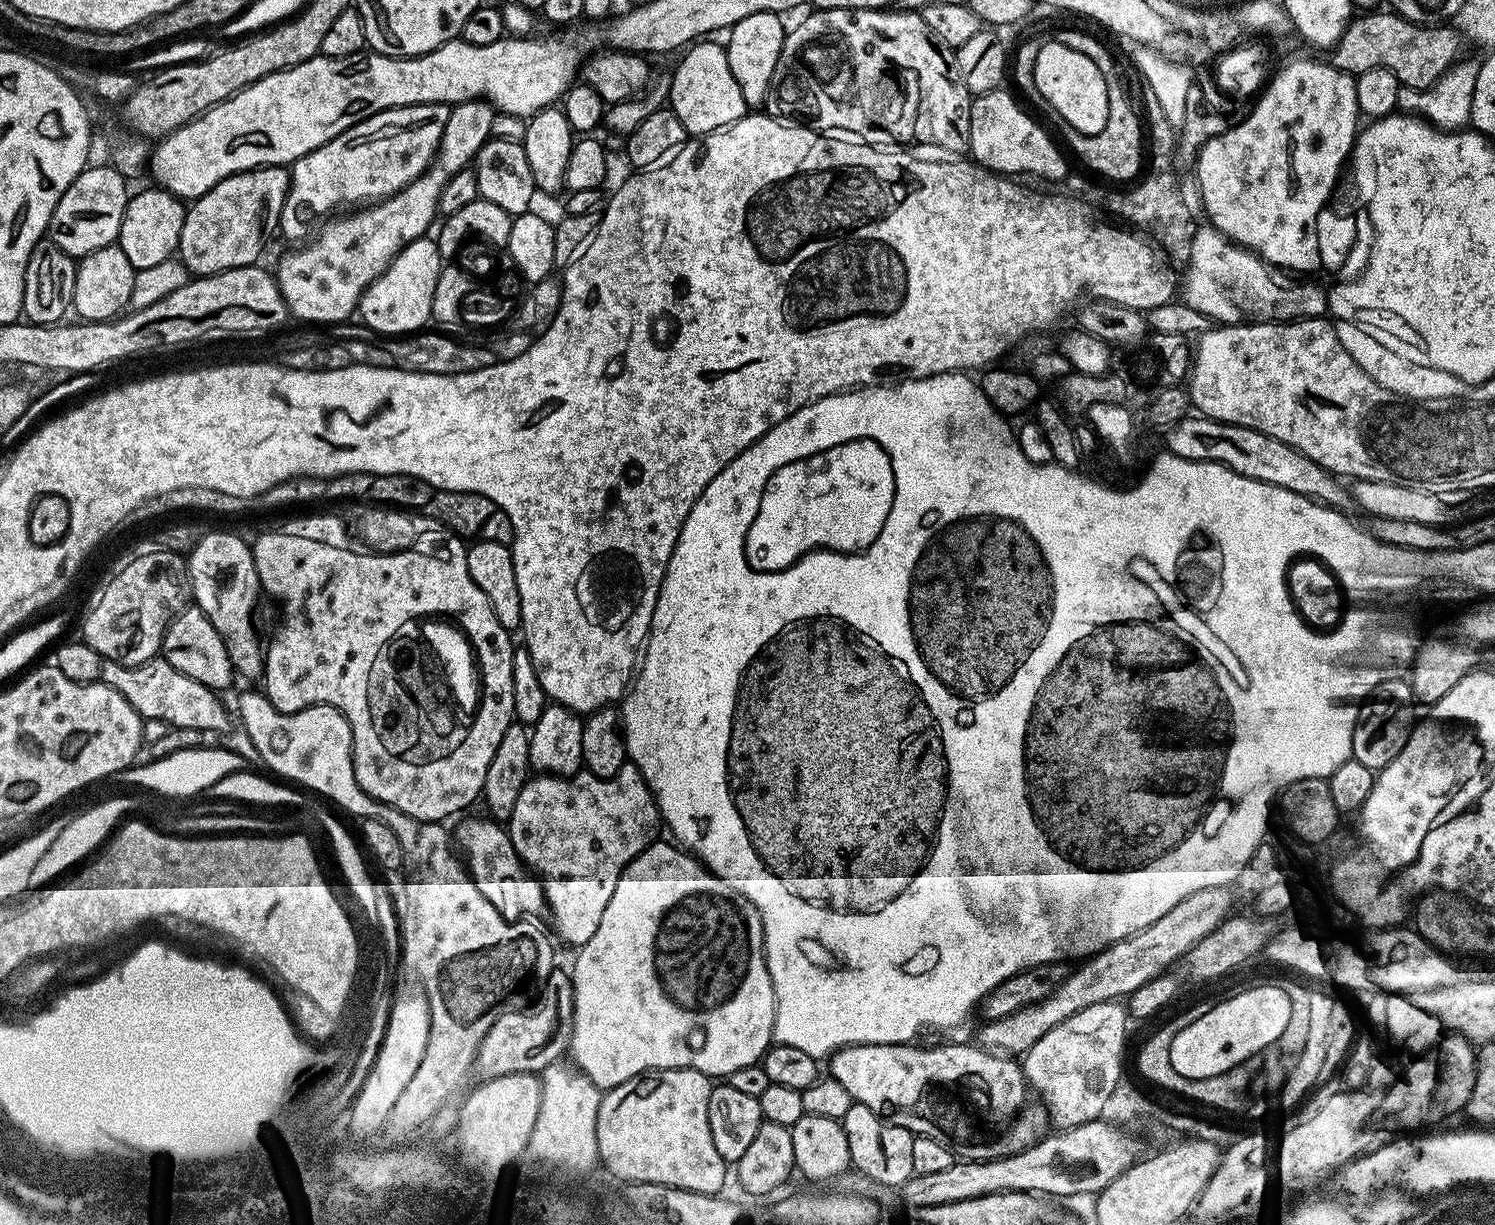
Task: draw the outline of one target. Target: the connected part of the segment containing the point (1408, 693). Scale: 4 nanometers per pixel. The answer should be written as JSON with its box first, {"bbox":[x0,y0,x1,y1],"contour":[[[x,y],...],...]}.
{"bbox":[1352,679,1418,770],"contour":[[[1407,679],[1387,680],[1378,685],[1369,696],[1364,697],[1360,705],[1352,739],[1352,759],[1373,770],[1385,768],[1390,762],[1394,762],[1394,758],[1398,758],[1398,750],[1406,746],[1417,723],[1416,708],[1418,709],[1418,704]]]}

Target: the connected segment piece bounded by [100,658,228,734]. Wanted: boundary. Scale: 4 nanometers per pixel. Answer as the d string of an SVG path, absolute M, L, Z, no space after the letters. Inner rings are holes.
M163 658L147 660L131 668L122 666L113 660L104 660L100 665L100 680L109 684L145 721L162 721L169 729L193 728L202 734L220 732L228 724L228 712L213 689L202 686L202 682L194 682L194 678L186 678L170 662Z

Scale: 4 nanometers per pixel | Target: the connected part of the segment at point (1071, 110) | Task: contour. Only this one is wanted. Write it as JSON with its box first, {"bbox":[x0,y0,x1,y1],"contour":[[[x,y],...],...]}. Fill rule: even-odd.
{"bbox":[1033,38,1108,136],"contour":[[[1052,38],[1039,50],[1033,74],[1042,98],[1046,98],[1049,109],[1057,112],[1063,123],[1074,126],[1074,130],[1087,136],[1103,130],[1108,121],[1106,82],[1090,58]]]}

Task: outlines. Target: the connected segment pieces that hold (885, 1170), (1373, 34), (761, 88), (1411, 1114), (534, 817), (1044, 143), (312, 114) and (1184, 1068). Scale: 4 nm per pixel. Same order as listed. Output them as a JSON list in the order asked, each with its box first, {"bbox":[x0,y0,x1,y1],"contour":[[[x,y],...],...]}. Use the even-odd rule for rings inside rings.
[{"bbox":[843,1102,914,1189],"contour":[[[853,1102],[843,1120],[846,1142],[850,1142],[851,1167],[869,1176],[876,1184],[899,1189],[912,1177],[914,1137],[910,1130],[882,1119],[874,1110]]]},{"bbox":[1333,10,1466,92],"contour":[[[1391,10],[1380,11],[1366,12],[1349,21],[1333,51],[1334,65],[1353,76],[1372,69],[1389,68],[1403,87],[1416,92],[1434,86],[1461,55],[1460,47],[1466,43],[1465,37],[1452,26],[1414,24]]]},{"bbox":[726,12,786,110],"contour":[[[774,12],[750,14],[750,18],[742,18],[727,33],[726,47],[730,74],[734,74],[734,82],[738,82],[738,90],[742,90],[742,98],[749,109],[756,110],[764,99],[769,99],[774,88],[774,77],[780,68],[780,55],[786,35],[786,27],[779,15]]]},{"bbox":[1382,1034,1476,1128],"contour":[[[1448,1034],[1441,1039],[1435,1048],[1417,1055],[1409,1068],[1403,1069],[1402,1075],[1382,1096],[1382,1108],[1389,1112],[1404,1128],[1420,1128],[1423,1124],[1436,1124],[1456,1111],[1467,1109],[1472,1098],[1476,1081],[1476,1053],[1472,1041],[1459,1034]]]},{"bbox":[506,762,660,946],"contour":[[[626,762],[622,766],[622,770],[618,770],[618,774],[610,777],[608,780],[598,778],[587,770],[581,770],[574,776],[558,776],[555,774],[533,775],[522,786],[522,794],[518,794],[518,802],[514,805],[514,814],[506,822],[506,827],[514,850],[544,885],[546,908],[550,916],[552,912],[553,929],[551,928],[551,931],[553,933],[556,931],[566,943],[579,946],[590,942],[590,938],[594,938],[594,930],[598,930],[598,922],[602,922],[602,914],[606,910],[606,905],[610,902],[610,897],[614,894],[614,886],[618,886],[618,878],[622,875],[624,869],[627,868],[628,863],[648,847],[650,841],[655,837],[652,835],[656,832],[656,824],[658,828],[660,823],[660,812],[656,809],[656,799],[653,798],[652,791],[648,788],[648,784],[642,778],[639,770],[631,762]]]},{"bbox":[970,90,1068,182],"contour":[[[1005,90],[981,92],[972,101],[970,110],[970,156],[983,168],[991,168],[997,174],[1029,171],[1040,174],[1049,182],[1067,181],[1068,164],[1056,144],[1016,105],[1016,100]]]},{"bbox":[150,35,582,202],"contour":[[[509,35],[498,42],[490,42],[490,46],[474,46],[457,38],[447,40],[433,52],[421,56],[384,56],[371,50],[346,58],[317,54],[306,62],[254,82],[249,88],[243,88],[230,99],[212,105],[195,120],[163,137],[157,143],[160,145],[151,149],[150,176],[152,174],[159,187],[185,202],[191,202],[206,194],[206,190],[218,186],[218,182],[227,176],[251,168],[264,168],[268,164],[291,166],[298,158],[318,150],[318,146],[330,142],[359,120],[388,108],[405,108],[411,104],[451,106],[483,98],[503,115],[530,117],[543,108],[553,107],[563,97],[577,79],[582,64],[580,48],[570,37],[564,36],[561,40],[534,39],[531,35]]]},{"bbox":[1169,982,1290,1080],"contour":[[[1275,982],[1248,988],[1221,1004],[1211,1005],[1196,1022],[1178,1031],[1170,1045],[1169,1062],[1179,1075],[1188,1080],[1222,1075],[1273,1047],[1289,1019],[1290,999]]]}]

